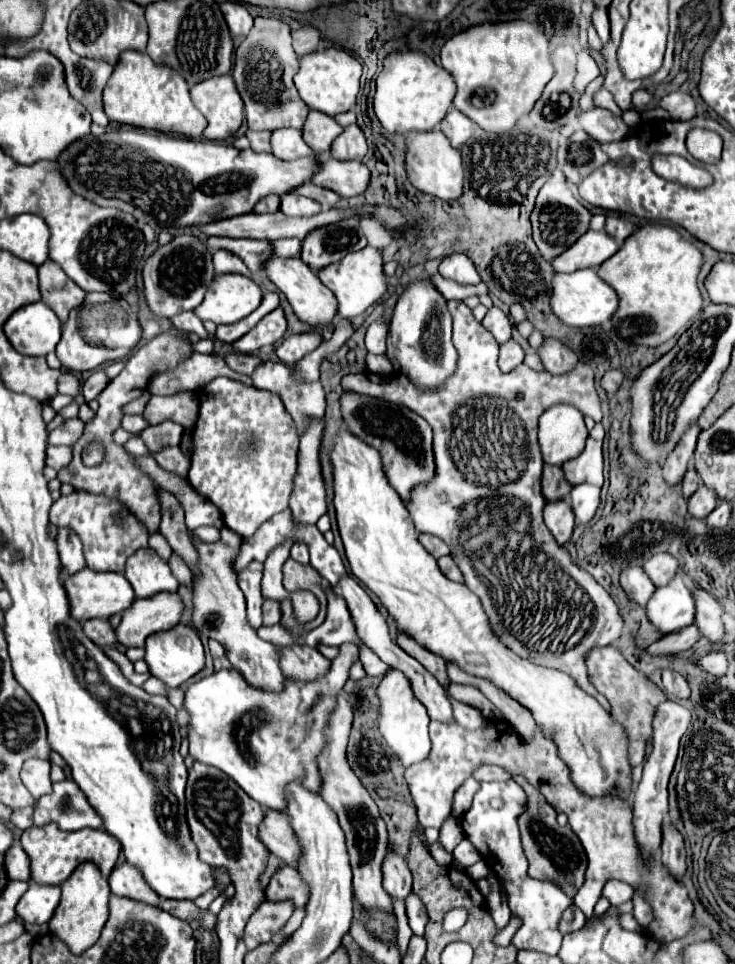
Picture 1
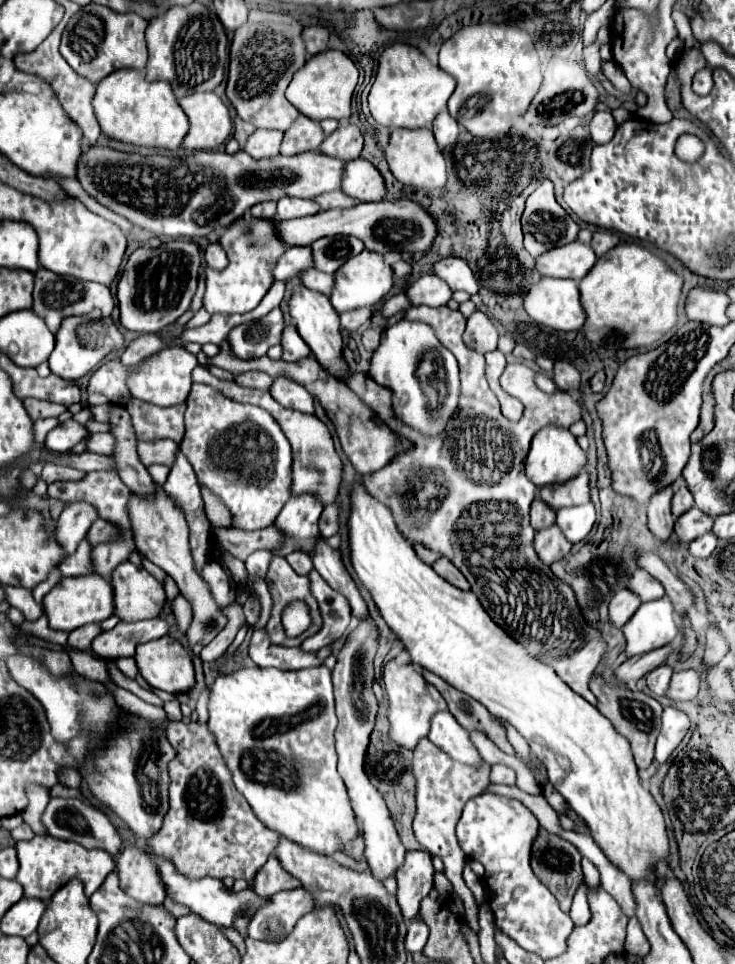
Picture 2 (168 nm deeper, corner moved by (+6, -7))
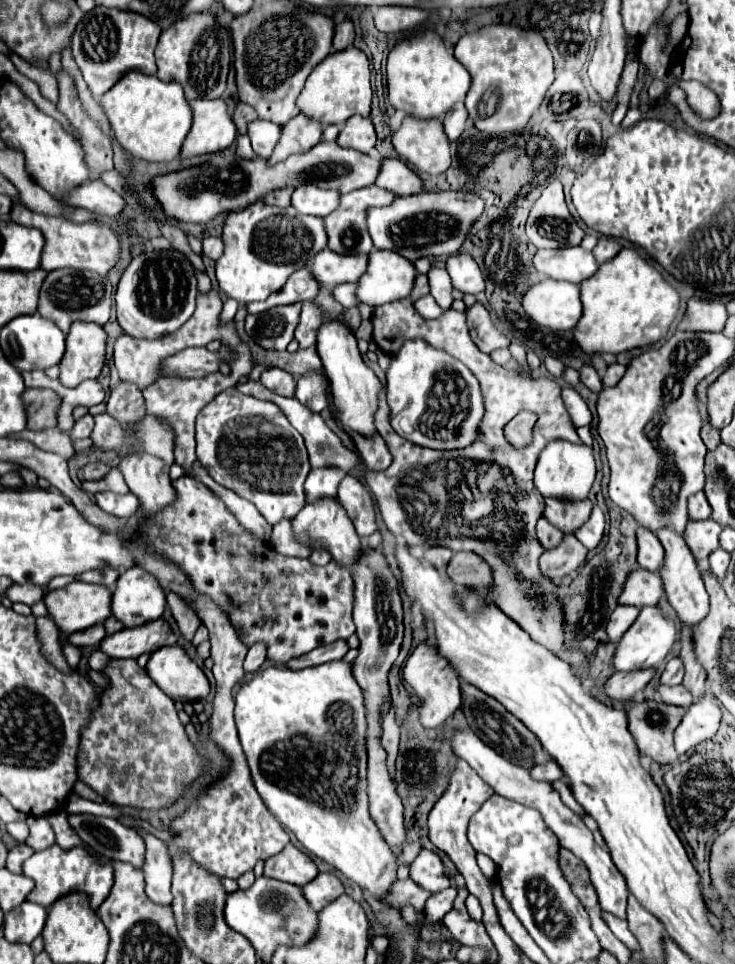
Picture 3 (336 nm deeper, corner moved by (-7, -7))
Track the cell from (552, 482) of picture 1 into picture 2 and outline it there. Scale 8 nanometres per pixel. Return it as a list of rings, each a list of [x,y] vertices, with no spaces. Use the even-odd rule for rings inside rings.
[[[535,499],[531,503],[531,525],[533,529],[545,529],[549,525],[555,523],[555,511],[549,509],[549,505],[545,505],[541,499]]]

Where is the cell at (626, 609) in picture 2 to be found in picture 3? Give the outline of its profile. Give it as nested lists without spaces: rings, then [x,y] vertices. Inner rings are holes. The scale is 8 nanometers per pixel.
[[[618,605],[614,609],[614,613],[610,615],[610,621],[606,623],[606,635],[610,637],[610,641],[620,641],[622,635],[628,631],[628,627],[634,623],[634,619],[638,617],[638,609],[630,607],[630,605]]]

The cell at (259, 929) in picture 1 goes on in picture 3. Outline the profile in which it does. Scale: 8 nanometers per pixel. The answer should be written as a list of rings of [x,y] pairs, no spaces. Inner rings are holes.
[[[318,873],[318,877],[302,887],[304,897],[308,903],[316,909],[322,911],[328,903],[332,903],[336,897],[344,893],[342,881],[334,873]]]

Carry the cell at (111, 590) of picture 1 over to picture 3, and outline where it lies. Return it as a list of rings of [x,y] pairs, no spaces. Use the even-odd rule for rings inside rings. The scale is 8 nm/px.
[[[72,581],[62,589],[56,591],[48,591],[44,595],[44,603],[48,613],[52,615],[54,623],[58,625],[58,629],[64,635],[88,629],[90,625],[98,625],[104,623],[112,611],[110,611],[110,601],[112,601],[112,593],[104,587],[104,585],[94,585],[94,583],[82,583],[82,581]]]

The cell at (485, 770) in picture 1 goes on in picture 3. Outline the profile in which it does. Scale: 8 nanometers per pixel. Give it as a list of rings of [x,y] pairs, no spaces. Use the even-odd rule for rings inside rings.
[[[548,761],[544,765],[536,765],[530,773],[532,773],[534,779],[538,779],[538,781],[550,781],[550,783],[562,777],[562,769],[558,769],[556,761]]]

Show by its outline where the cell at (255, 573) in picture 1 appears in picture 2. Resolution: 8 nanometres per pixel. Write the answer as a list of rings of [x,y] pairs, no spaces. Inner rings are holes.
[[[255,551],[247,557],[245,561],[245,567],[247,567],[247,573],[249,575],[257,575],[257,577],[263,577],[267,573],[267,567],[269,567],[269,561],[271,561],[271,553],[269,551]]]

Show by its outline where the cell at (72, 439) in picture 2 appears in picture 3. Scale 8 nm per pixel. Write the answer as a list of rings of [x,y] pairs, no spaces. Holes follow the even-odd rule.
[[[86,413],[86,415],[80,417],[80,419],[76,419],[76,425],[74,425],[74,429],[72,429],[72,441],[74,441],[74,439],[86,439],[86,437],[90,437],[92,427],[94,427],[94,419],[92,419],[90,413]]]

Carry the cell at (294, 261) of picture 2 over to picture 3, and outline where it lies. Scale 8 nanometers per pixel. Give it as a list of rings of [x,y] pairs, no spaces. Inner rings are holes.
[[[328,247],[322,249],[310,263],[318,283],[328,289],[340,283],[356,283],[358,277],[362,277],[362,273],[366,271],[366,265],[368,265],[368,255],[362,253],[354,257],[338,255]]]

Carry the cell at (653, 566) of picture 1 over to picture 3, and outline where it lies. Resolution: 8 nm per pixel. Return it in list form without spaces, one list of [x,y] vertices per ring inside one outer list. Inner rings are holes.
[[[636,569],[626,577],[626,585],[618,597],[620,605],[634,605],[638,609],[646,605],[656,605],[658,599],[664,595],[662,579],[658,573],[650,573],[646,569]]]

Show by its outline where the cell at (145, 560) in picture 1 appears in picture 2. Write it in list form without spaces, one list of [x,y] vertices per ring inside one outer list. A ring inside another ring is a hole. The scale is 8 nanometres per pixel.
[[[125,561],[111,573],[115,589],[115,615],[121,621],[143,621],[159,617],[167,597],[161,581],[143,567]]]

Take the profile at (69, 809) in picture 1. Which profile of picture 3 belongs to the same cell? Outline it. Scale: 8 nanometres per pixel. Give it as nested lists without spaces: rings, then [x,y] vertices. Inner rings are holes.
[[[70,815],[72,829],[78,837],[96,849],[102,857],[112,861],[124,861],[142,869],[144,865],[144,839],[138,831],[124,827],[116,819],[94,815]]]

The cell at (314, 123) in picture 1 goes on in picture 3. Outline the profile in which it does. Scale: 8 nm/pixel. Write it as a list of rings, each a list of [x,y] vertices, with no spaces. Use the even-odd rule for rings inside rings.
[[[302,113],[298,117],[294,117],[290,123],[286,123],[282,127],[282,135],[278,145],[274,147],[272,157],[268,159],[270,165],[284,161],[290,155],[296,153],[306,153],[308,149],[312,149],[318,141],[322,141],[322,125],[318,125],[316,121],[304,117]]]

